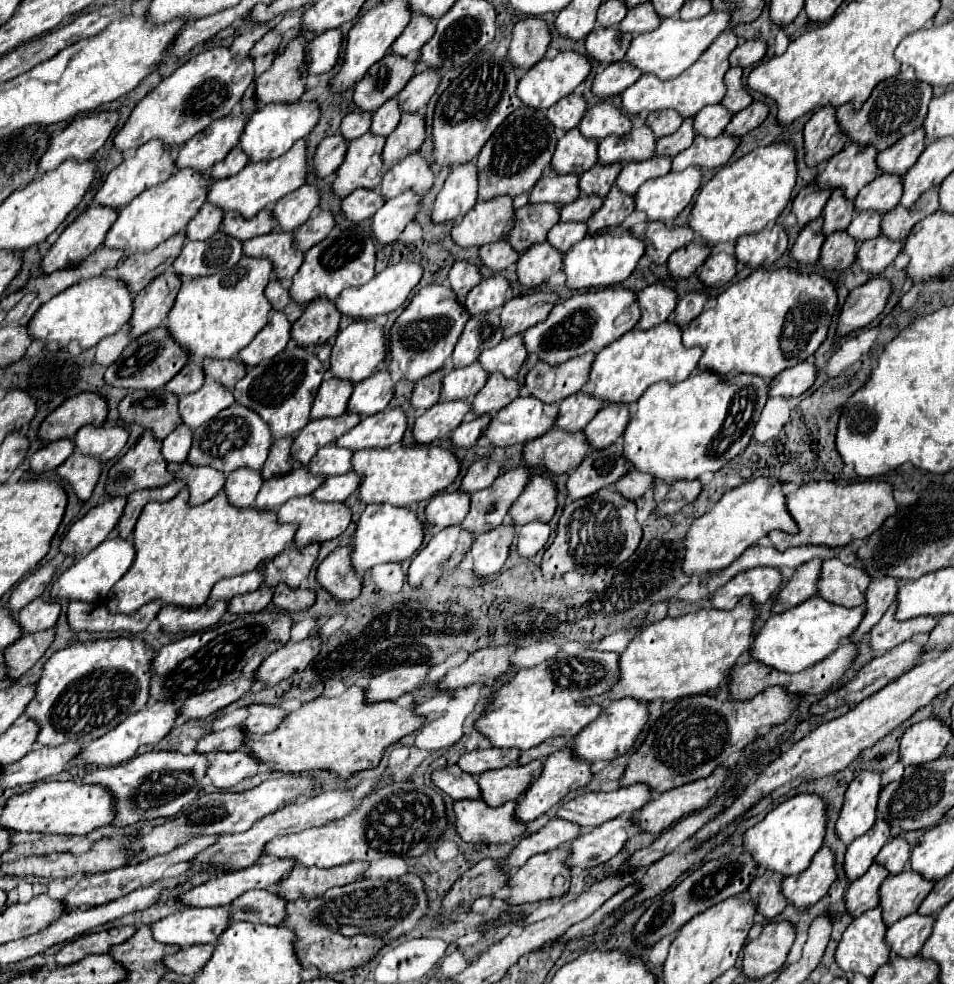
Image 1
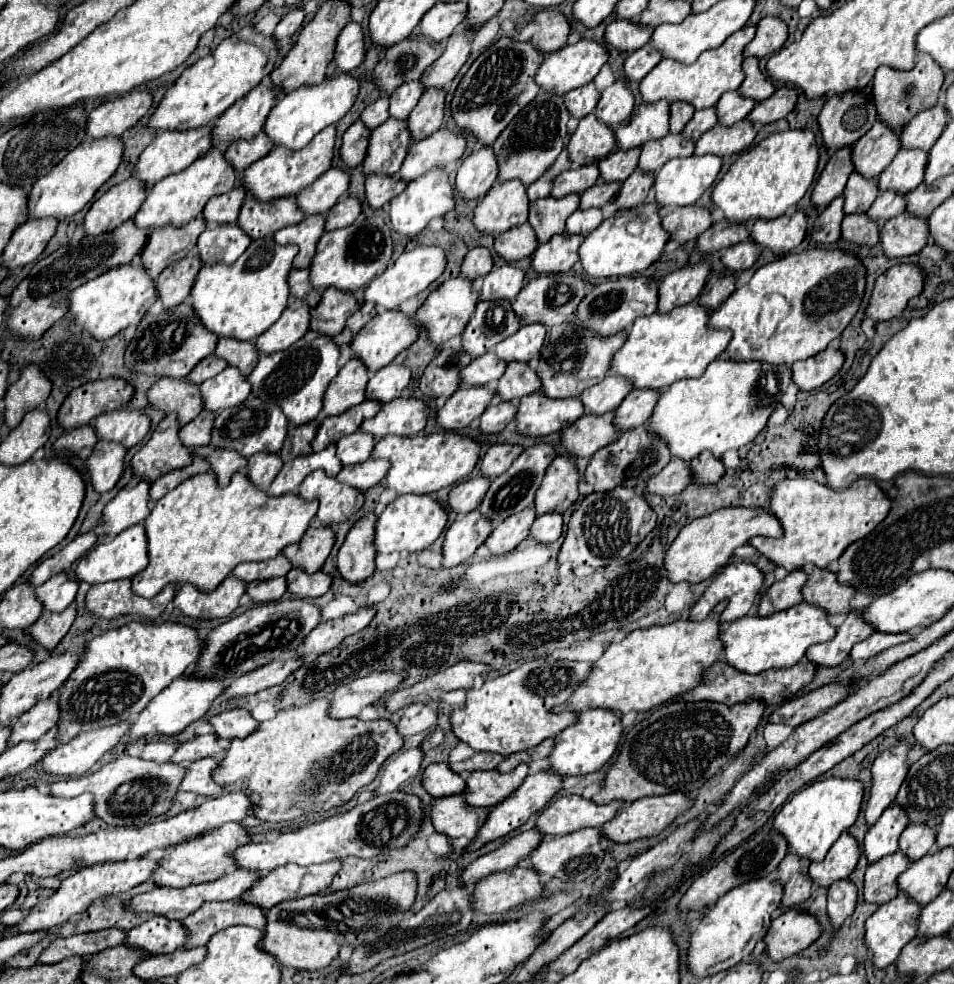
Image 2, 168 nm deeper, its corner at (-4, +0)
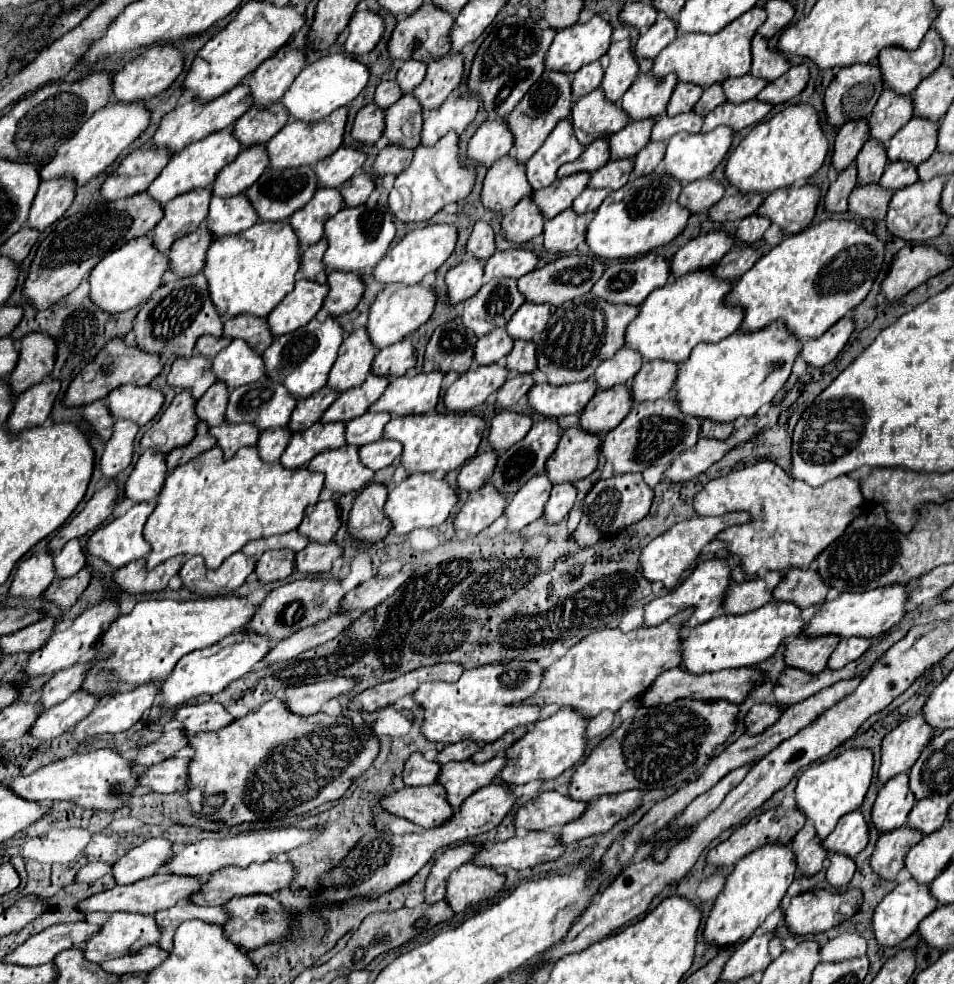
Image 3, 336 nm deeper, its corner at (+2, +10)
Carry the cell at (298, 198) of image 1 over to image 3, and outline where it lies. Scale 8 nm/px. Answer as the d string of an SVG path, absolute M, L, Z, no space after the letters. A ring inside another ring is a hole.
M340 147L330 157L322 159L314 165L316 179L320 187L340 187L344 181L348 181L366 161L366 155L352 147Z

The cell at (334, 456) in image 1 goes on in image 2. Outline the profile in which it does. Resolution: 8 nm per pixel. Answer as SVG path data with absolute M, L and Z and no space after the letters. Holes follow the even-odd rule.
M358 429L356 433L342 437L336 445L338 445L338 457L340 457L342 465L356 465L356 463L368 461L372 457L374 437L370 437L368 433L362 433L362 429Z

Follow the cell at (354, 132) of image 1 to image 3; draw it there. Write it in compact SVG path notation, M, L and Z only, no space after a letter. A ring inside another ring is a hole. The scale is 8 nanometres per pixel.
M382 81L374 93L374 105L378 105L380 109L386 109L392 103L396 103L400 97L402 97L402 93L394 81Z

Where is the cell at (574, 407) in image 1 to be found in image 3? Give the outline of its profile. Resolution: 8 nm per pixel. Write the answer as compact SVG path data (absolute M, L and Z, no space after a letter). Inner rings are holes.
M622 347L612 359L600 363L594 373L594 381L598 389L610 389L614 385L628 383L636 371L642 367L642 357L636 351Z

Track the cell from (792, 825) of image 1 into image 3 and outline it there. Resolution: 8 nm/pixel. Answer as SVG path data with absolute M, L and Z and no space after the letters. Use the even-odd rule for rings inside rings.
M850 749L834 759L810 765L800 775L796 791L794 791L796 809L802 811L802 815L806 815L808 821L814 823L818 839L826 839L834 831L842 815L852 813L862 805L864 795L872 781L872 773L874 773L872 753L868 749Z

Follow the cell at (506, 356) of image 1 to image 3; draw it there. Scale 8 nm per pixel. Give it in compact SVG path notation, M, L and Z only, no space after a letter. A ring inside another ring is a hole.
M524 303L508 321L506 331L514 341L532 341L536 335L540 335L540 331L544 331L546 323L548 323L548 315L550 315L550 305L542 303Z

